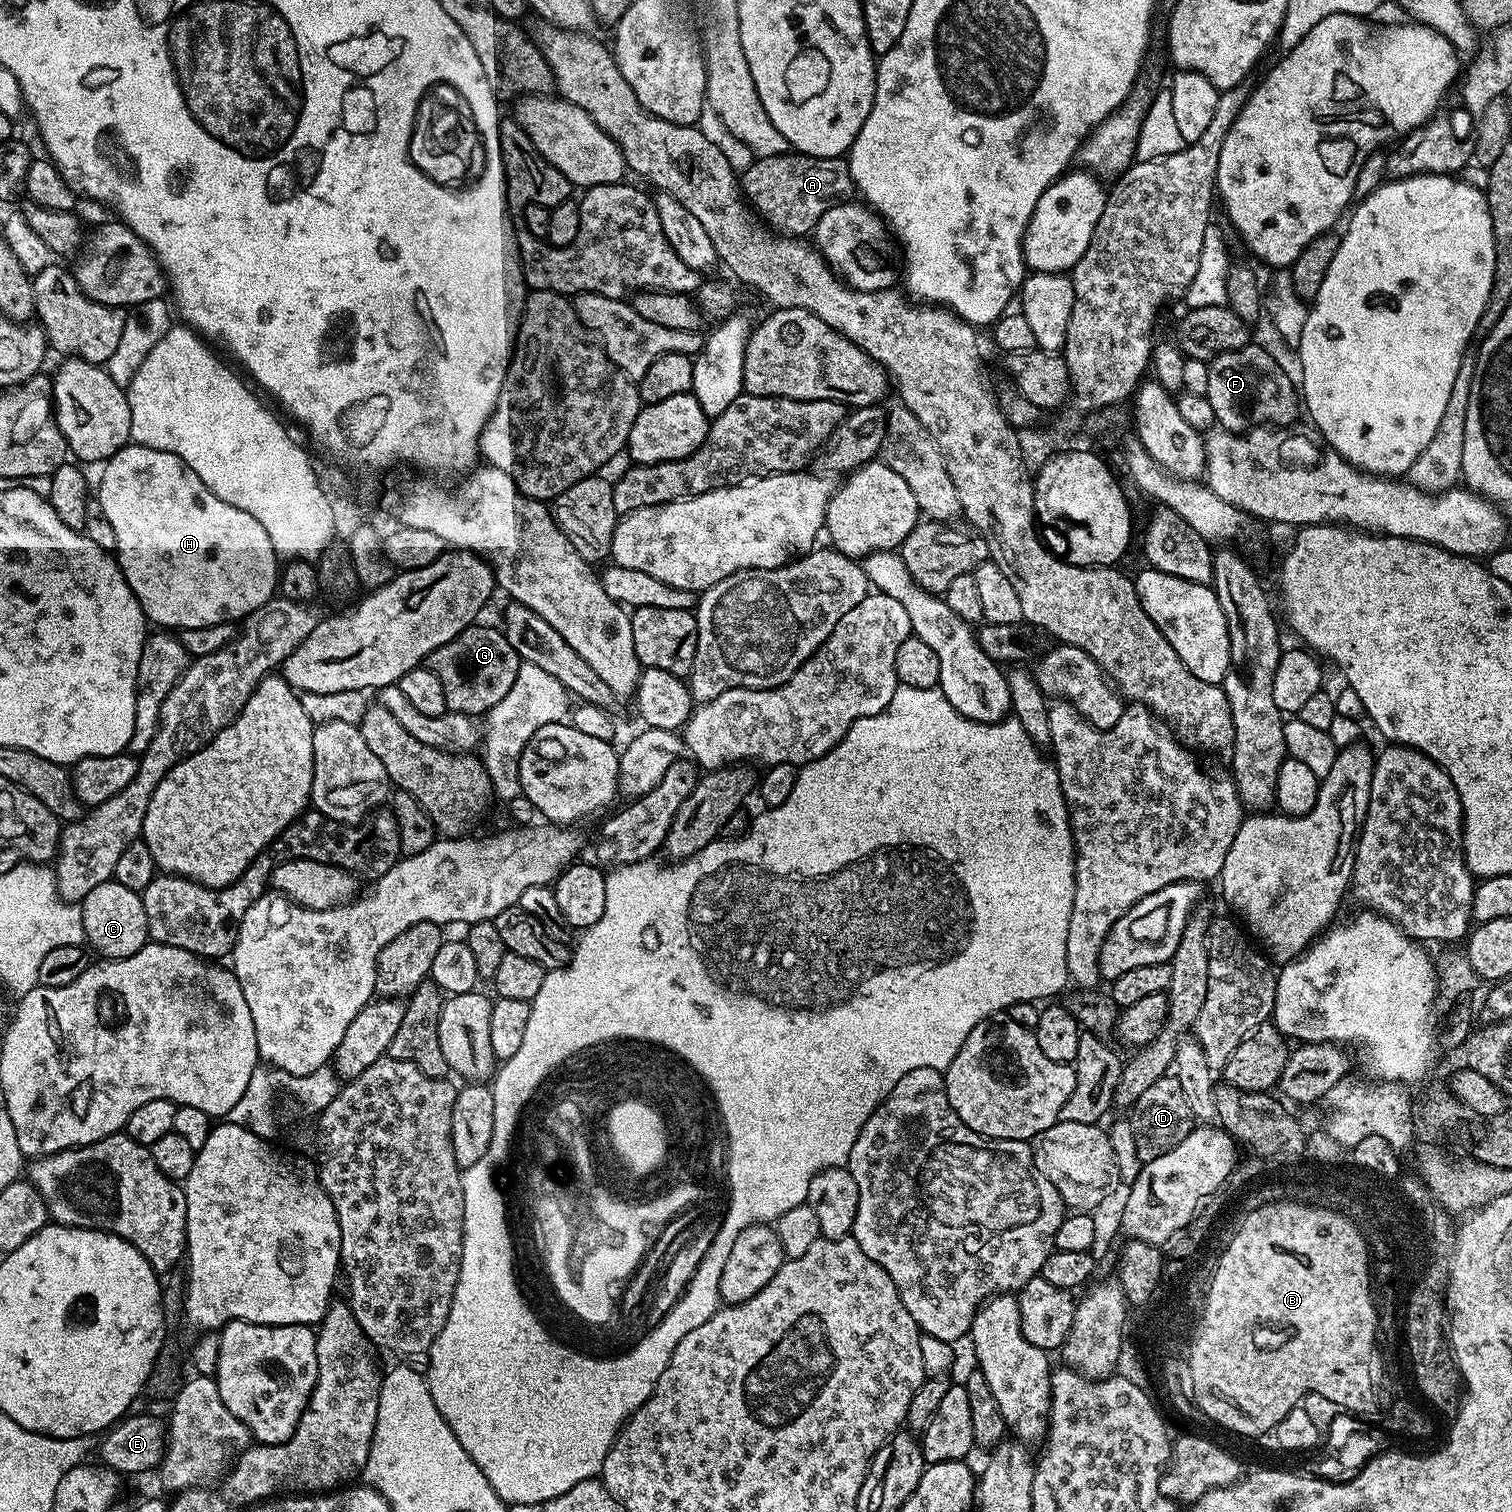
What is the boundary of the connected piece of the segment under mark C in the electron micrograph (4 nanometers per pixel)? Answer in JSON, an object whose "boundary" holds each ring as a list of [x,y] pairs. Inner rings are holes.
{"boundary":[[[110,879],[94,886],[94,890],[90,890],[90,894],[79,901],[79,906],[82,910],[84,939],[87,947],[93,953],[97,952],[97,957],[105,960],[130,958],[130,954],[142,950],[142,946],[149,943],[144,897],[122,886],[122,882]]]}

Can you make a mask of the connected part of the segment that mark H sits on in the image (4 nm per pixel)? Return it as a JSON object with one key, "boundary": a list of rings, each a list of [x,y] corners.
{"boundary":[[[129,442],[126,447],[119,448],[109,460],[103,461],[100,472],[100,496],[98,495],[98,511],[104,515],[106,522],[114,530],[114,542],[116,543],[114,555],[116,563],[119,564],[130,590],[134,590],[134,598],[142,606],[144,615],[148,617],[153,625],[159,626],[164,630],[183,630],[185,628],[197,628],[198,626],[218,626],[219,624],[232,624],[233,622],[243,621],[254,610],[258,610],[263,604],[273,599],[278,592],[278,557],[274,546],[270,543],[270,538],[266,535],[266,526],[254,518],[254,514],[246,514],[246,510],[238,510],[238,506],[230,506],[230,502],[222,502],[174,454],[166,450],[154,450],[150,446],[142,446]]]}

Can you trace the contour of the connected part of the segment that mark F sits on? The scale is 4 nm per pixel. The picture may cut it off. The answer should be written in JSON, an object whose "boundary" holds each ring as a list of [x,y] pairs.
{"boundary":[[[1249,342],[1244,348],[1216,356],[1208,364],[1208,395],[1210,407],[1216,415],[1215,423],[1225,432],[1237,434],[1247,432],[1250,428],[1261,426],[1292,426],[1296,420],[1296,404],[1298,408],[1298,388],[1284,368],[1264,348],[1255,348]]]}

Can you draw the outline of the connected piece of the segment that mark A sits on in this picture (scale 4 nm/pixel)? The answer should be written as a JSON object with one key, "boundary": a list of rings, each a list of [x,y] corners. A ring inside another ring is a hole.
{"boundary":[[[799,154],[762,156],[743,172],[740,185],[745,199],[763,217],[769,228],[793,238],[804,238],[815,229],[818,218],[853,195],[854,185],[843,159]]]}

